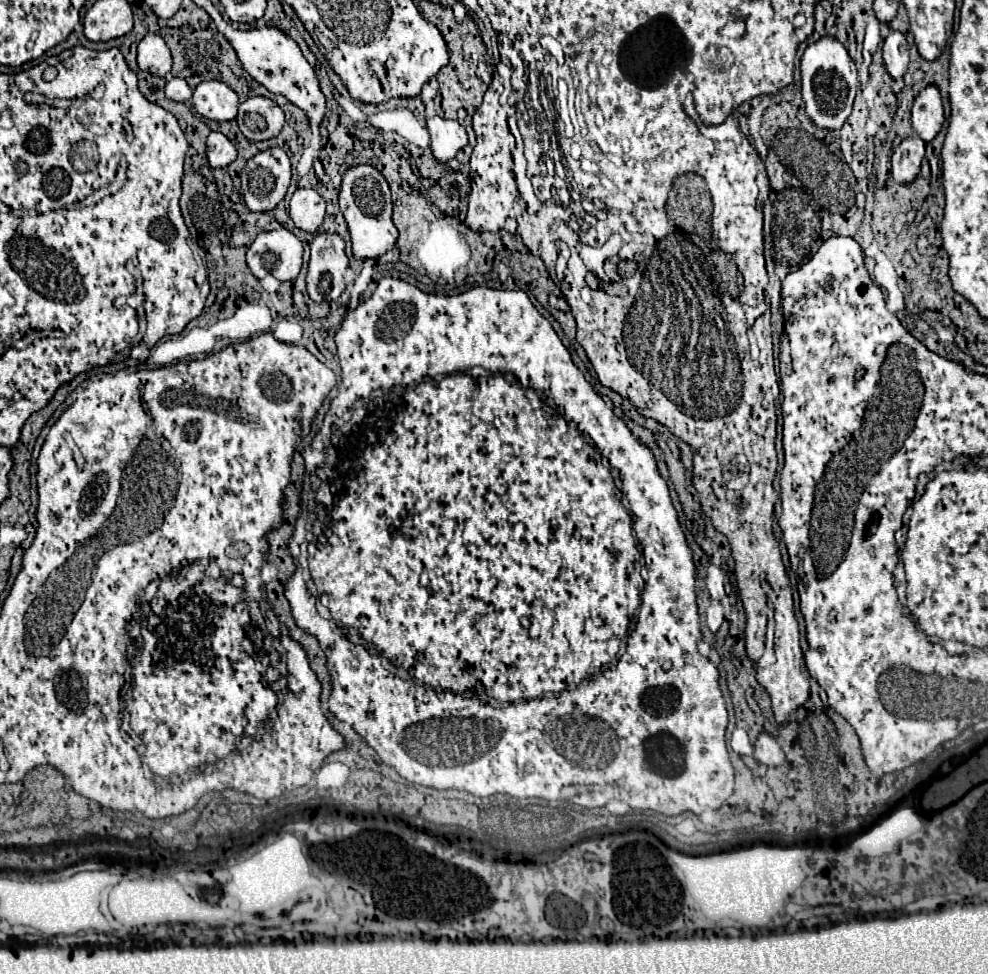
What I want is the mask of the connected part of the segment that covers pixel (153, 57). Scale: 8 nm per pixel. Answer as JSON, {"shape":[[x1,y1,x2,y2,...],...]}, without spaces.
{"shape":[[148,33,138,43,138,67,158,77,166,77,172,69,172,53,166,41,154,33]]}

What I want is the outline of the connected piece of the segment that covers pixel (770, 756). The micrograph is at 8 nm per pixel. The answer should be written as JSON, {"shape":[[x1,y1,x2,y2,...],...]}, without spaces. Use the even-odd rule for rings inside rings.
{"shape":[[760,733,756,743,754,743,754,757,758,763,770,765,770,767,778,767,786,761,786,755,782,751,782,747,778,745,778,741,770,735,770,733]]}

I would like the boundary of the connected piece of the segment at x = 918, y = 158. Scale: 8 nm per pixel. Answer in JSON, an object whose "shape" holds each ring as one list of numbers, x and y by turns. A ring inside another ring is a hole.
{"shape":[[920,137,904,139,892,153,892,177,898,183,910,183,920,173,920,163,924,159,924,141]]}

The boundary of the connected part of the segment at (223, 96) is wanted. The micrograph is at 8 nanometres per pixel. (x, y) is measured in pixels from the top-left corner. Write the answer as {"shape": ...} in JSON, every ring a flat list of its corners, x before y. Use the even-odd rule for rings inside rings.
{"shape":[[202,81,192,95,194,109,212,121,230,121,236,117,240,99,222,81]]}

